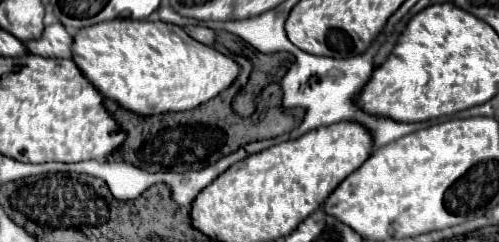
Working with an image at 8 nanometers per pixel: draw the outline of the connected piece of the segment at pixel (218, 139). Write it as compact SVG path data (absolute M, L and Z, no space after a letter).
M243 55L233 56L235 61L241 66L241 73L237 82L241 87L234 88L234 84L219 93L217 99L211 99L203 105L199 105L193 111L185 113L159 113L159 115L139 115L133 113L125 107L121 107L113 99L105 99L105 107L111 111L111 115L117 119L121 129L127 133L127 141L111 153L107 159L109 161L125 161L135 167L147 169L147 171L199 171L203 165L213 165L221 157L227 157L229 153L245 147L251 141L257 139L269 139L275 135L285 133L285 123L299 123L305 115L305 109L295 107L295 109L285 109L283 107L283 91L281 85L271 83L269 87L263 89L263 93L257 97L257 109L251 117L239 117L231 109L231 101L236 95L238 88L243 88L248 82L252 71L251 62Z

